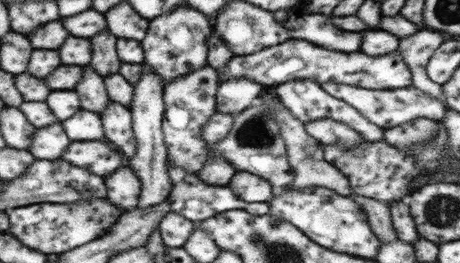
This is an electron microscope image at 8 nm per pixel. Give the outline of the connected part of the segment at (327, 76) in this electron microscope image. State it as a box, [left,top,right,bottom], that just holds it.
[217,40,413,90]

